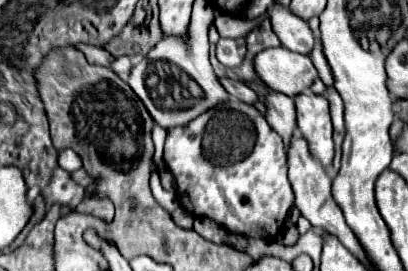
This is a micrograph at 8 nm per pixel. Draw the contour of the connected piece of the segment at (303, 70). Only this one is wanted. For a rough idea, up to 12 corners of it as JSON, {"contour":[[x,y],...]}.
{"contour":[[285,47],[255,55],[259,81],[297,97],[317,69]]}

